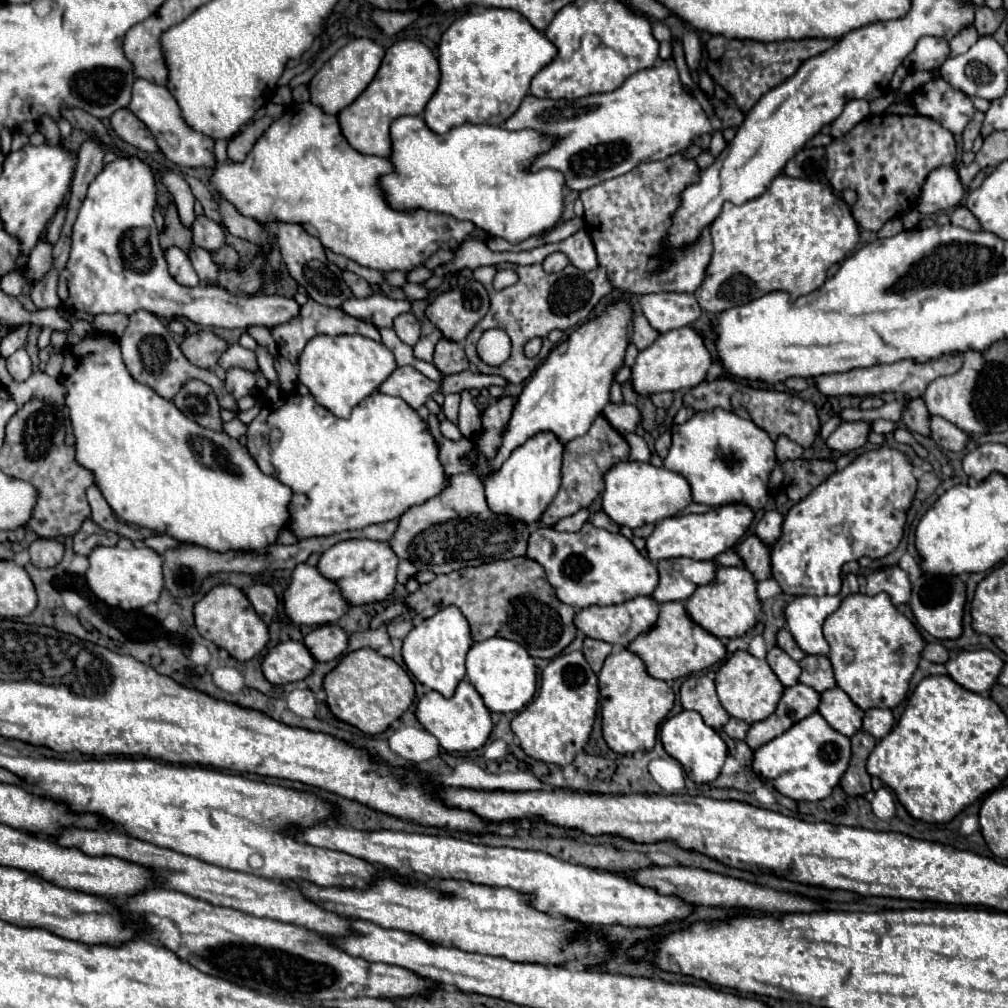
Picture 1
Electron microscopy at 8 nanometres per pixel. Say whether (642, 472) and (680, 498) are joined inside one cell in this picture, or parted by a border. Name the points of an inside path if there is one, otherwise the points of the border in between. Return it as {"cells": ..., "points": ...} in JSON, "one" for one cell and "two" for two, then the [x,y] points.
{"cells":"one","points":[[657,494]]}

